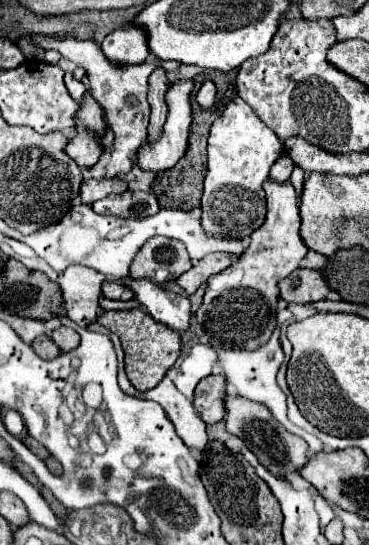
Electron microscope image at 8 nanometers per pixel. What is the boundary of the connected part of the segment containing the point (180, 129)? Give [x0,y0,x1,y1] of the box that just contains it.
[137,81,193,173]

